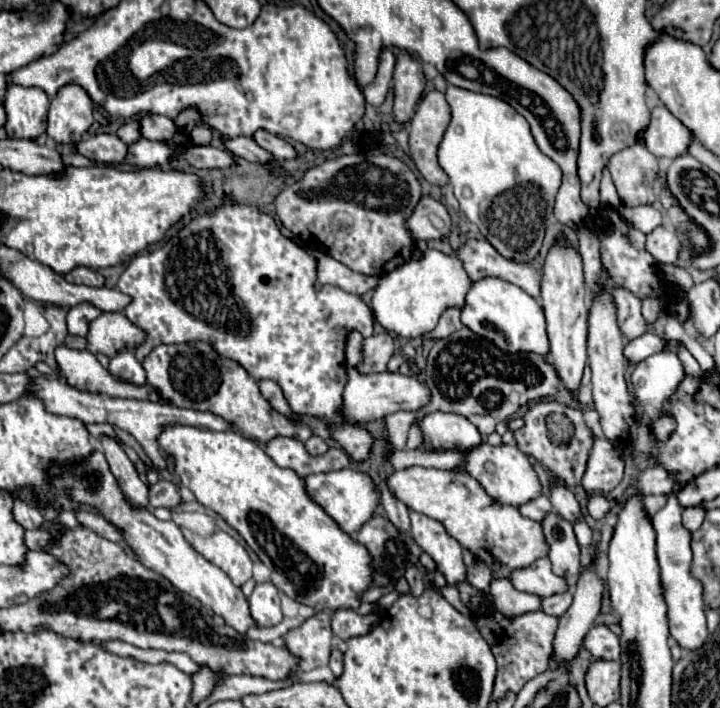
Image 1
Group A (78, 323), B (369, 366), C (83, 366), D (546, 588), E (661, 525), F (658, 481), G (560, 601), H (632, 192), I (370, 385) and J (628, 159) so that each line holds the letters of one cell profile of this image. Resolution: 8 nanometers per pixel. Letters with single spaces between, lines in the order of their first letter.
A
B
C
D
E
F
G
H J
I

